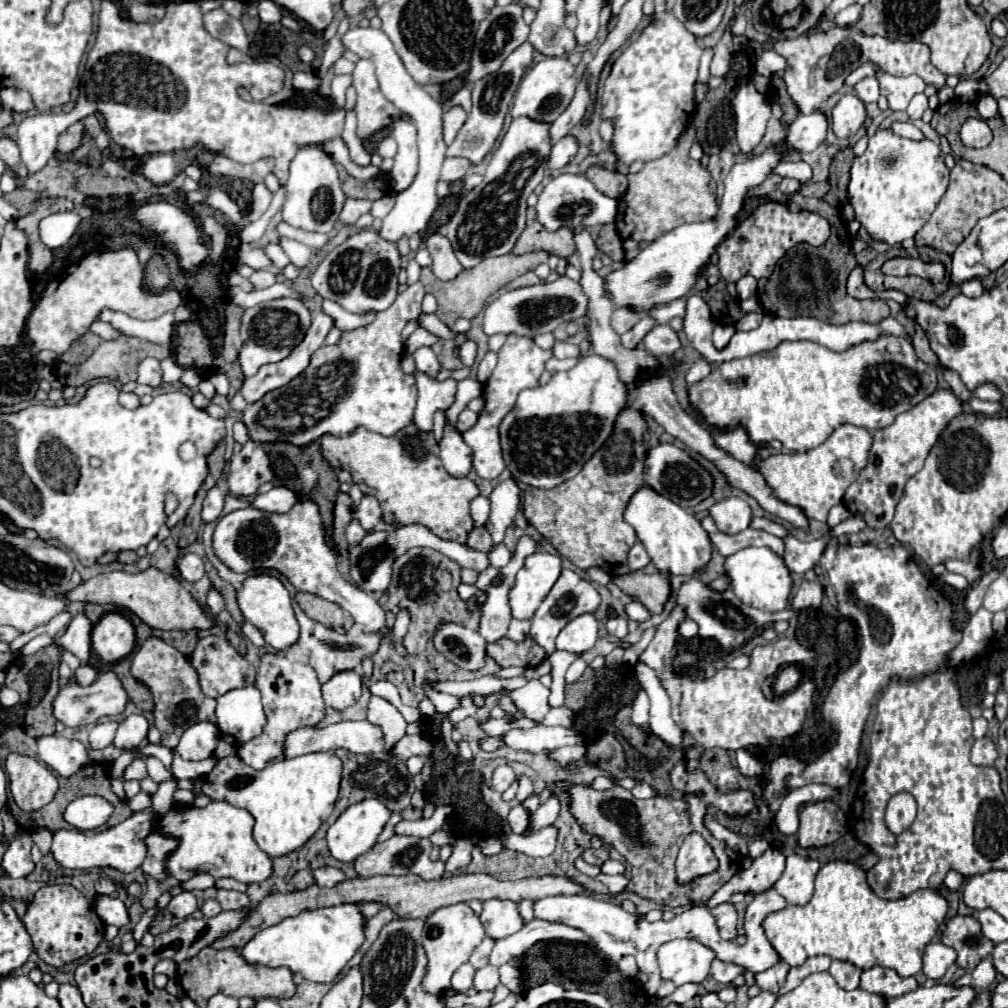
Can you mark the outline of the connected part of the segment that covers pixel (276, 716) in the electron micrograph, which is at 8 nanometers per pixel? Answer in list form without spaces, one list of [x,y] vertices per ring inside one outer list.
[[[267,653],[261,657],[261,667],[257,671],[255,687],[261,691],[263,707],[267,715],[267,725],[263,733],[249,743],[241,745],[237,755],[253,769],[265,769],[277,761],[285,759],[285,735],[297,727],[315,727],[325,717],[325,703],[321,699],[321,683],[313,667],[303,663],[293,663],[283,655]]]

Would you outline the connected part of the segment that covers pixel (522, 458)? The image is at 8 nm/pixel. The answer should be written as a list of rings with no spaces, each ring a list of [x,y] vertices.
[[[601,355],[583,357],[571,371],[555,373],[547,385],[539,385],[535,389],[525,389],[519,393],[515,409],[503,419],[501,431],[501,447],[507,469],[511,471],[517,483],[525,483],[537,489],[551,489],[567,479],[575,477],[583,465],[593,457],[595,451],[609,439],[613,433],[617,415],[629,405],[627,385],[619,379],[617,367],[613,361]]]

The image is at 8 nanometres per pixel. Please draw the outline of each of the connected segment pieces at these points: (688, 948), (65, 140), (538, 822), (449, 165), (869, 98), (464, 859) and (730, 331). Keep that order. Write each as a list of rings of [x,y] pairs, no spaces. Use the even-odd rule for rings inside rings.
[[[673,939],[659,947],[659,967],[661,977],[683,983],[703,983],[709,975],[715,951],[697,943],[697,939]]]
[[[77,121],[77,123],[73,123],[67,131],[63,131],[63,133],[59,135],[57,151],[59,151],[59,153],[71,153],[71,151],[75,151],[75,149],[81,145],[81,137],[83,137],[83,123]]]
[[[549,797],[549,801],[545,805],[541,805],[535,813],[531,813],[531,823],[529,823],[529,831],[525,833],[533,833],[539,831],[541,827],[549,827],[559,815],[559,801],[557,797]]]
[[[447,157],[445,163],[443,163],[443,169],[441,169],[439,179],[445,181],[445,183],[459,181],[459,179],[463,179],[463,175],[467,173],[469,167],[471,167],[471,163],[469,163],[467,159],[461,159],[461,157]]]
[[[865,77],[859,83],[855,83],[855,95],[863,103],[875,103],[879,99],[879,83],[875,77]]]
[[[457,839],[453,843],[453,855],[449,857],[449,861],[445,863],[447,873],[455,873],[463,867],[467,867],[471,863],[471,851],[473,851],[473,843],[471,839]]]
[[[717,325],[715,331],[713,331],[713,345],[715,345],[715,349],[721,351],[723,347],[727,347],[735,333],[737,333],[737,329],[733,325]]]

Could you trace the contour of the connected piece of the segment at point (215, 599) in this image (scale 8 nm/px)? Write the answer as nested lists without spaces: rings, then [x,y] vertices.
[[[211,589],[211,591],[209,591],[207,607],[209,607],[209,611],[211,611],[211,615],[213,615],[213,617],[217,617],[217,615],[219,615],[219,611],[223,611],[223,609],[225,609],[225,601],[223,601],[223,597],[221,597],[215,589]]]

